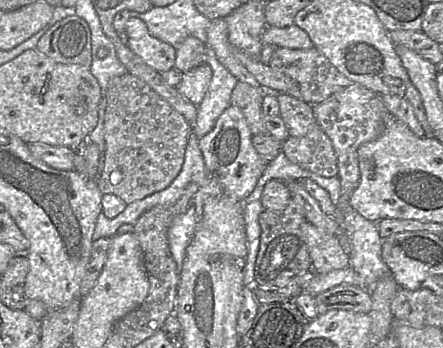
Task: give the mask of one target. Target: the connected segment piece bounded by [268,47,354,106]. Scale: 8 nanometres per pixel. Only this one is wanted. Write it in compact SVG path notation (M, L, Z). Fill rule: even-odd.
M315 47L307 50L274 48L268 65L297 82L303 101L313 106L323 102L337 91L354 84L352 80L340 73Z

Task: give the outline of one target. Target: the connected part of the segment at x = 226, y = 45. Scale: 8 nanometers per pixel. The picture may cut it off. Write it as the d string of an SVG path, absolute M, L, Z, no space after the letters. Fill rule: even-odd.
M225 18L211 20L207 28L207 42L205 45L213 50L218 61L229 70L238 81L261 88L255 77L232 53L231 44L228 41L228 27Z

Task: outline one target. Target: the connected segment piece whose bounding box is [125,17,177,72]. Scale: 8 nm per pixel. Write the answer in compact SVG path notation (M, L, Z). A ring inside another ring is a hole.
M130 17L125 33L128 47L155 71L166 72L174 67L177 49L152 36L144 21Z

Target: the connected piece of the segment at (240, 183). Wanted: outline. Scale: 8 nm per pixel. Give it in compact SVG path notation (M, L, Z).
M230 104L216 120L212 130L198 138L198 146L207 168L218 179L228 196L243 203L255 188L268 164L256 152L252 137L242 111Z

